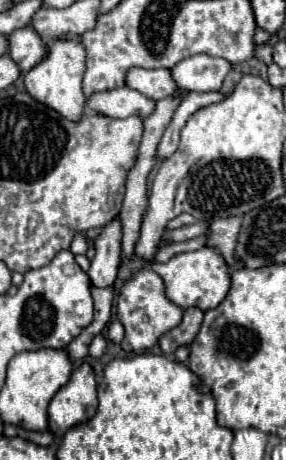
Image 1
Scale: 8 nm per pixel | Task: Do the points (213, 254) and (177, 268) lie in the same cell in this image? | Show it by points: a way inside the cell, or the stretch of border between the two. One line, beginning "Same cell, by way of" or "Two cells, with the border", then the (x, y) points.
Same cell, by way of (187, 262)

